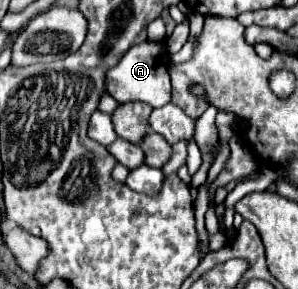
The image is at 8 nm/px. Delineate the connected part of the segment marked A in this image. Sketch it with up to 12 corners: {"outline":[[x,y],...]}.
{"outline":[[142,42],[106,72],[106,92],[170,102],[166,44]]}

